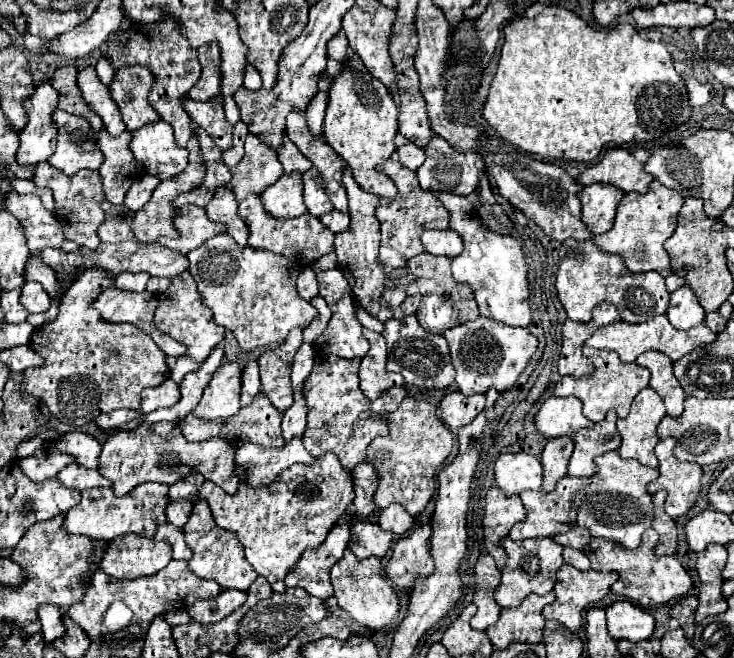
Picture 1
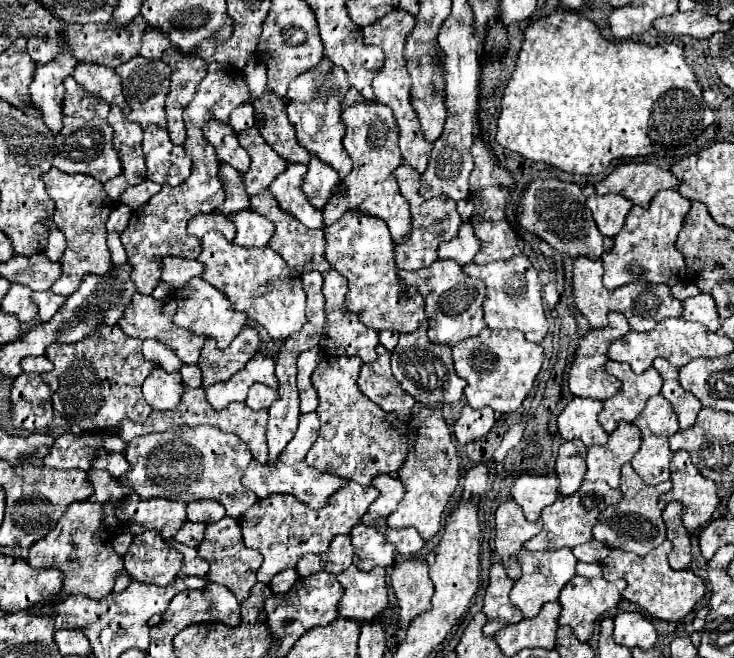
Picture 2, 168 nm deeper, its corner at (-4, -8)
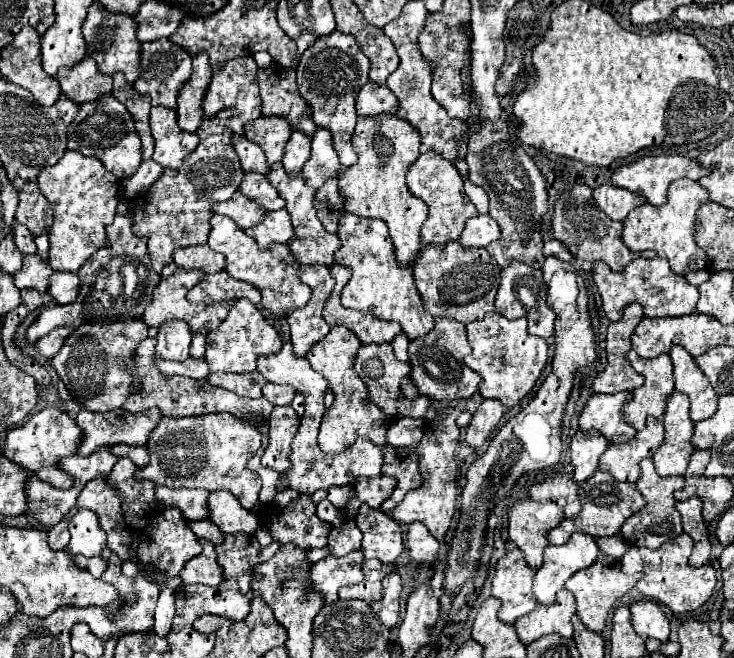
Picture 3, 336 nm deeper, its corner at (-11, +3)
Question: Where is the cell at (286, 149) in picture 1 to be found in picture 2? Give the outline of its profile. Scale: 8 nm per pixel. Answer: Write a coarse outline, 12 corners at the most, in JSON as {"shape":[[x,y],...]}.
{"shape":[[265,90],[253,108],[259,132],[289,164],[309,164],[285,114],[285,100]]}

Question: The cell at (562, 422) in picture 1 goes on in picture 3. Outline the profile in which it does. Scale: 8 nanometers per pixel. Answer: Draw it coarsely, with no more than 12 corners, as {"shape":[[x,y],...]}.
{"shape":[[632,393],[592,395],[580,429],[626,443],[636,429],[624,421]]}

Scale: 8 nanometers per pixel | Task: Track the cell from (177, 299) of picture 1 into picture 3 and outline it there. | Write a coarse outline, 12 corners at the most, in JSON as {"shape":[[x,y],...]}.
{"shape":[[226,271],[206,275],[188,291],[192,303],[220,303],[260,291]]}

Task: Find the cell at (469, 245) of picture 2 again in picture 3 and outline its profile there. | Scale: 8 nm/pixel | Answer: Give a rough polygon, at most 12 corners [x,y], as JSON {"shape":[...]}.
{"shape":[[490,215],[468,219],[462,245],[486,247],[500,239],[498,223]]}

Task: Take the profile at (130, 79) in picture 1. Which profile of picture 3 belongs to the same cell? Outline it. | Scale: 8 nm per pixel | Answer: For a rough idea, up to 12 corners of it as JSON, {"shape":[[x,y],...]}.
{"shape":[[170,39],[142,43],[138,93],[176,109],[192,57]]}

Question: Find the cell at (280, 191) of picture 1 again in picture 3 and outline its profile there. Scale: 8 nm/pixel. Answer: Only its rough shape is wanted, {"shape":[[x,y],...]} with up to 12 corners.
{"shape":[[292,129],[282,165],[290,175],[302,171],[310,137]]}

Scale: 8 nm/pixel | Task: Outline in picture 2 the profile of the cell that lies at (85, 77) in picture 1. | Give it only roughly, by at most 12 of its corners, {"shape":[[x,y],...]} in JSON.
{"shape":[[77,64],[73,78],[129,114],[121,80],[113,68]]}

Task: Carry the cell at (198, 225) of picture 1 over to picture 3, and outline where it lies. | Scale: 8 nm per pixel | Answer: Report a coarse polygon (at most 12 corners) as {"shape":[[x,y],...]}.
{"shape":[[236,191],[212,211],[228,215],[242,229],[258,225],[266,215],[256,201]]}

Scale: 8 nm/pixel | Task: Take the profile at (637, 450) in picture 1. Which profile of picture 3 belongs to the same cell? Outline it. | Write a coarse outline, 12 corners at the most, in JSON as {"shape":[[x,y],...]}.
{"shape":[[684,393],[668,397],[658,475],[684,475],[694,423]]}

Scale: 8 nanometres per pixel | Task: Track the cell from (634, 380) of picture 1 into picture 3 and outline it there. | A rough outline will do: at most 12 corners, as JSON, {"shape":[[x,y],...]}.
{"shape":[[630,351],[632,367],[646,377],[624,407],[626,421],[640,431],[648,415],[664,415],[674,393],[668,353],[642,359]]}

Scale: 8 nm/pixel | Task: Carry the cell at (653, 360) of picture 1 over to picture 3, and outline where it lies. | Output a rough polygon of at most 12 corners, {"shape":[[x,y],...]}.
{"shape":[[680,345],[672,347],[676,391],[692,421],[718,409],[718,393]]}

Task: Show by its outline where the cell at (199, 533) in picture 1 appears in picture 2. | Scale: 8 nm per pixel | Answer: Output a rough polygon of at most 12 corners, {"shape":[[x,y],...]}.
{"shape":[[239,522],[207,524],[197,554],[207,580],[249,598],[261,554],[241,540]]}

